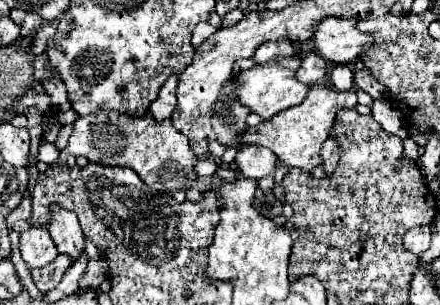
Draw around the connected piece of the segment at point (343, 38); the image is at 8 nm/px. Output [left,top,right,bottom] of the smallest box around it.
[312,16,372,64]

